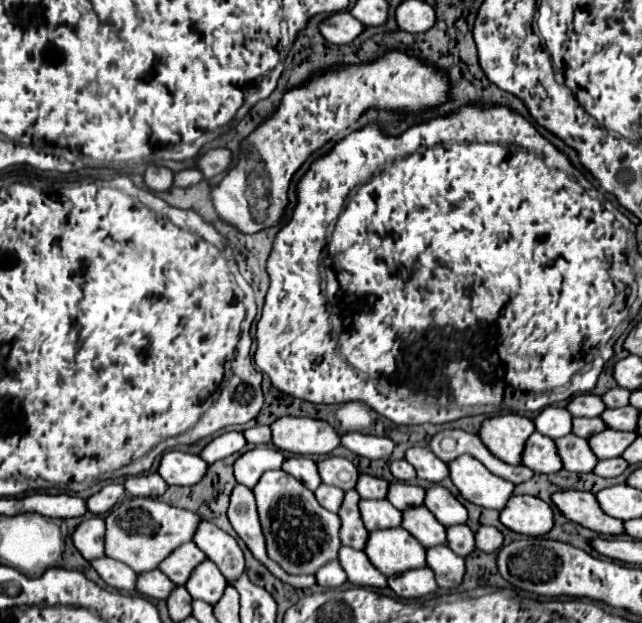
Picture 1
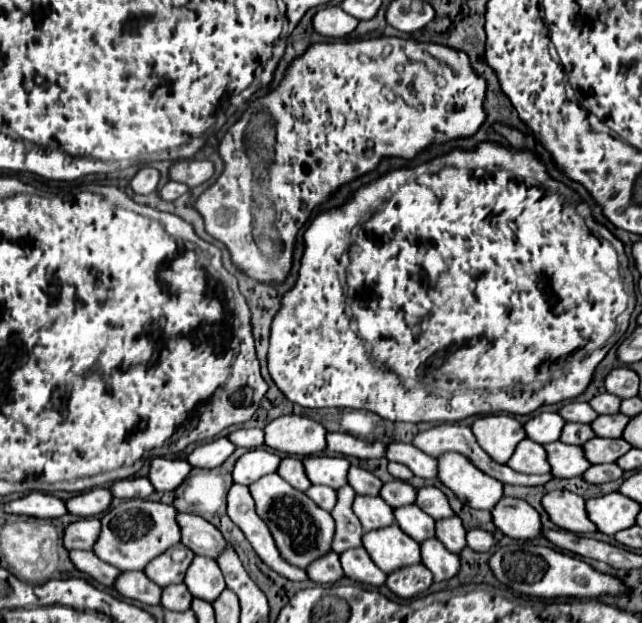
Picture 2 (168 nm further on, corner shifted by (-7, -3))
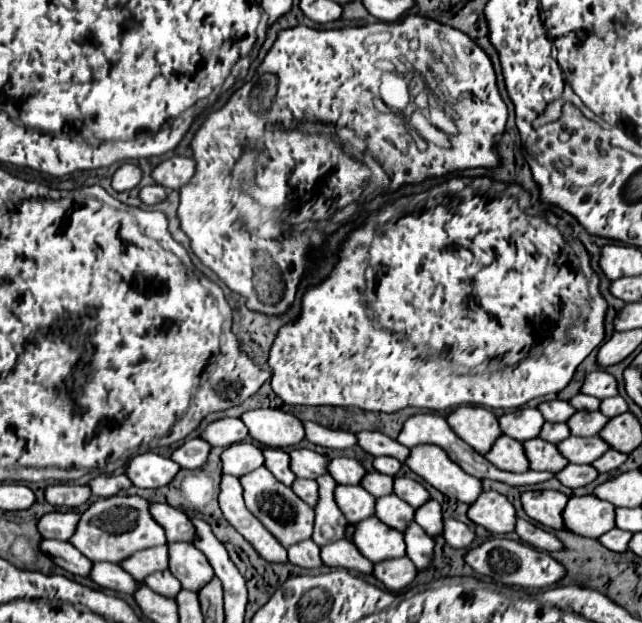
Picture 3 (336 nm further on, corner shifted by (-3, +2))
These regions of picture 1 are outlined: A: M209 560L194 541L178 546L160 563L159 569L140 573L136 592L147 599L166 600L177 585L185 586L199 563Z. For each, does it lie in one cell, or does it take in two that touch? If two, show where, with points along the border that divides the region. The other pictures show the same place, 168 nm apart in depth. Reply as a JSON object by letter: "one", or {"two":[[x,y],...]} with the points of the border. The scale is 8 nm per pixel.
{"A":{"two":[[159,570],[168,577],[176,585]]}}

